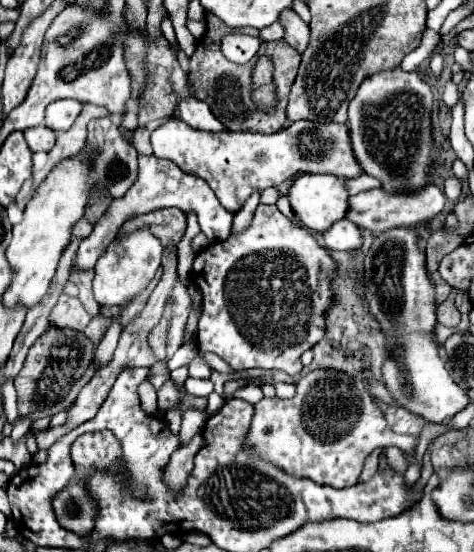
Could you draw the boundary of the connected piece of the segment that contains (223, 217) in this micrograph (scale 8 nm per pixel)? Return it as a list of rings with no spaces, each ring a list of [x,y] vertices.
[[[139,155],[139,177],[137,177],[135,185],[127,191],[125,197],[115,199],[109,205],[107,213],[97,221],[93,233],[87,239],[83,239],[83,243],[79,245],[79,251],[77,251],[77,263],[75,263],[77,269],[85,271],[85,269],[95,267],[97,259],[105,253],[107,245],[117,237],[117,233],[121,231],[125,221],[129,221],[137,215],[145,215],[145,213],[151,213],[151,211],[157,211],[157,209],[165,209],[165,207],[177,207],[185,213],[195,211],[195,215],[199,219],[199,225],[201,225],[201,231],[207,235],[209,241],[227,239],[229,231],[231,231],[233,217],[235,217],[215,199],[215,193],[211,191],[211,187],[203,179],[177,169],[167,159],[159,159],[155,155]]]

